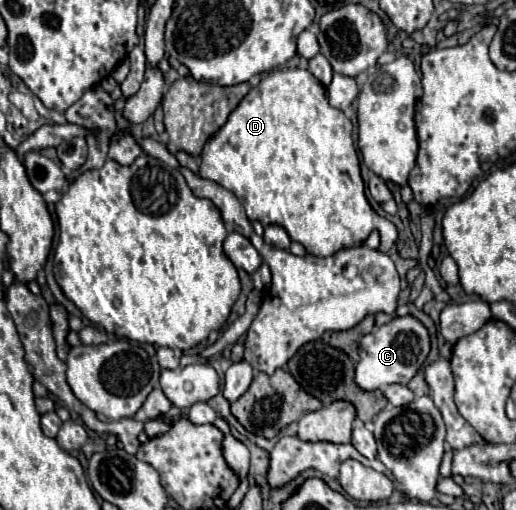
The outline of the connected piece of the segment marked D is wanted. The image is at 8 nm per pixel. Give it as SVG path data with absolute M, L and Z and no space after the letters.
M276 69L272 71L270 75L266 75L256 87L250 89L250 93L238 103L238 107L230 113L226 125L204 145L204 151L202 151L202 165L200 165L200 177L202 179L210 179L218 185L222 185L224 189L232 191L238 201L244 205L246 209L246 215L250 221L260 221L262 225L280 225L286 229L286 233L290 235L292 241L298 241L306 247L306 253L310 255L316 255L316 257L330 257L334 255L336 251L340 249L346 249L346 247L354 247L358 245L362 239L366 239L372 231L378 231L380 233L380 249L384 253L388 253L388 249L393 247L398 237L398 229L392 221L388 221L386 217L378 215L368 199L366 199L366 193L364 193L364 181L362 181L362 175L360 175L360 161L358 161L358 153L354 149L353 124L350 123L350 119L340 111L340 109L334 109L328 101L326 101L326 89L324 85L308 71L308 69Z

